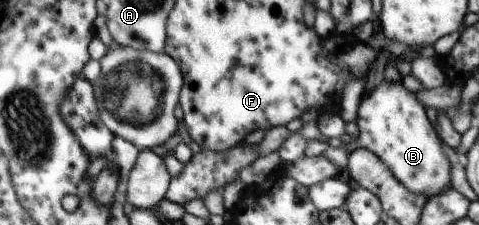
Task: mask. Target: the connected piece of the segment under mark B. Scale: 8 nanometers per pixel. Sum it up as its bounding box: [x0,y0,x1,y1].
[345,78,451,198]

